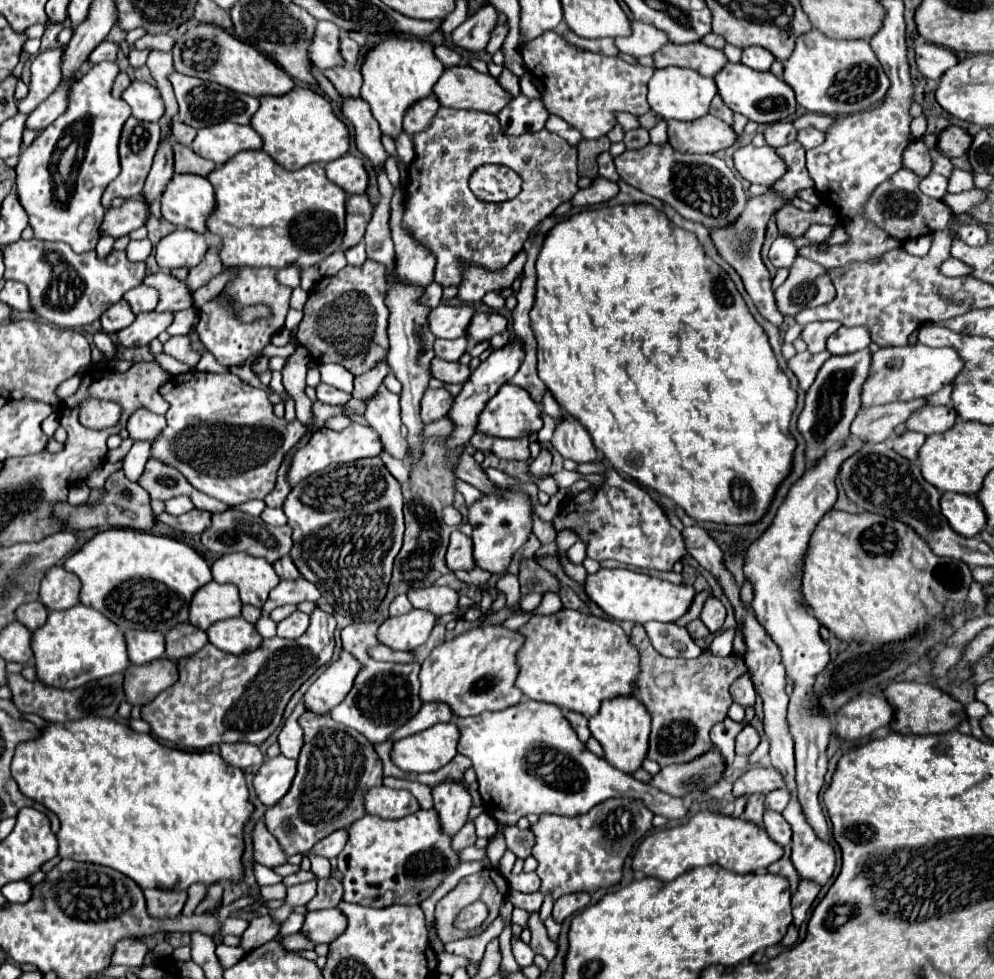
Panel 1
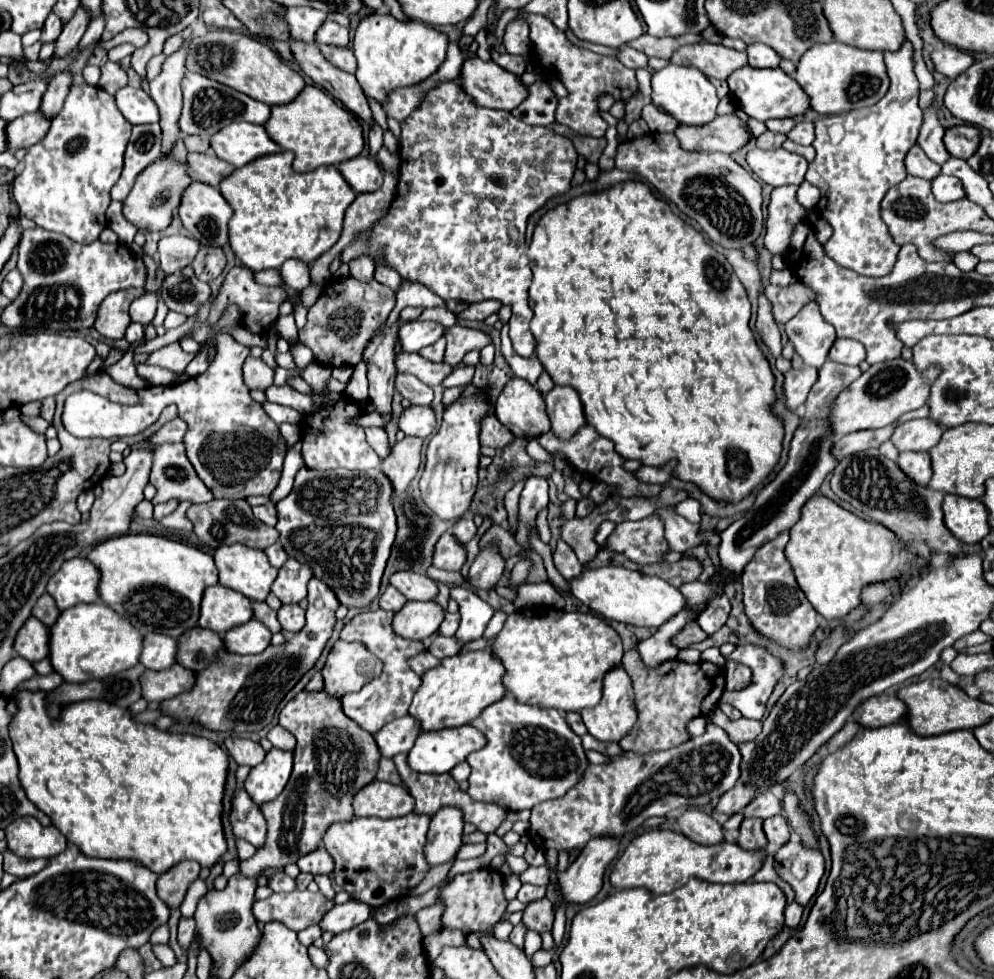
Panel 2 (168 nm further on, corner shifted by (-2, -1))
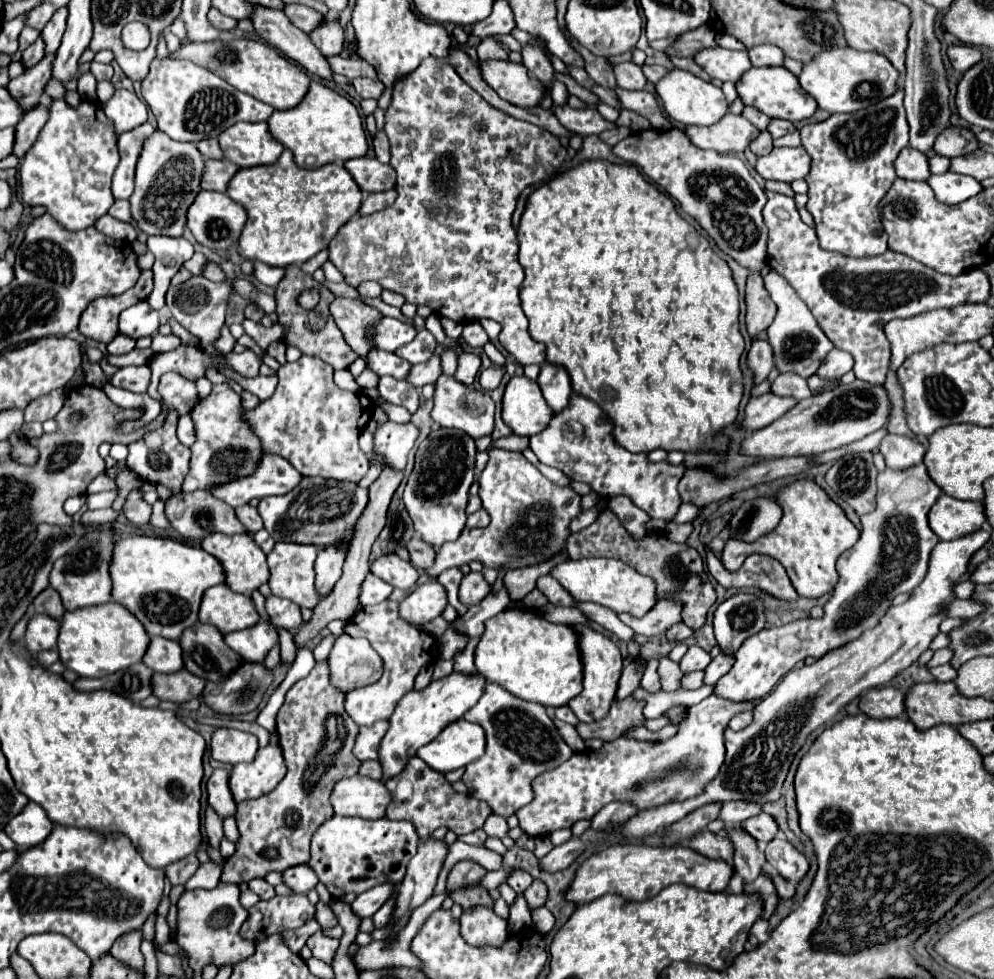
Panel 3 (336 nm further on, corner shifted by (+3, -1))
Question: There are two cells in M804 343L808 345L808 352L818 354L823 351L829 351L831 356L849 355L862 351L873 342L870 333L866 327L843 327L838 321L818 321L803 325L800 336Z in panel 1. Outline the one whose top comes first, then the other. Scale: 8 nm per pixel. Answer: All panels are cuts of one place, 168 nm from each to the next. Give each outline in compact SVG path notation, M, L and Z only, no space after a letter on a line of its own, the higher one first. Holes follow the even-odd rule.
M818 321L803 325L800 336L808 345L808 352L818 354L827 351L827 339L836 333L841 324L838 321Z
M840 326L836 333L827 339L827 351L831 356L849 355L862 351L872 343L870 333L866 327L843 327Z

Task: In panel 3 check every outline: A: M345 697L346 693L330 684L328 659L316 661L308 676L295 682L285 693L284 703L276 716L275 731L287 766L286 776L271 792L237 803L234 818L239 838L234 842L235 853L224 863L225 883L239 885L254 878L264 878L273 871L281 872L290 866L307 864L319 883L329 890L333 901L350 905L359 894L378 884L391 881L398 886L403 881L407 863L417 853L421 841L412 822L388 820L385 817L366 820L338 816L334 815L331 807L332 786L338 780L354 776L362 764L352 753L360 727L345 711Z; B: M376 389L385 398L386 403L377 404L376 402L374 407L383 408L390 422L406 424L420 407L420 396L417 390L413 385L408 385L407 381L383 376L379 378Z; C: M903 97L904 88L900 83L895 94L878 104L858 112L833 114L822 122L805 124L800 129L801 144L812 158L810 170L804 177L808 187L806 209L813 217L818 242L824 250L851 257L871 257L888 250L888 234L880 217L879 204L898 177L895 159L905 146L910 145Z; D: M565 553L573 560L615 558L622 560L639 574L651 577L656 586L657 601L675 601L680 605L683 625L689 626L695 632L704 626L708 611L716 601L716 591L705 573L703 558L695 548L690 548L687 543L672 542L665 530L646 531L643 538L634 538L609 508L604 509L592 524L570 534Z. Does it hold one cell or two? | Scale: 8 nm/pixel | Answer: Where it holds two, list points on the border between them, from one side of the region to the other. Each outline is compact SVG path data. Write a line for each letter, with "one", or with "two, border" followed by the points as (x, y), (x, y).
A: two, border (333, 814), (313, 832), (309, 842), (307, 863)
B: two, border (386, 402), (389, 401), (393, 404), (402, 405), (411, 415)
C: one
D: one

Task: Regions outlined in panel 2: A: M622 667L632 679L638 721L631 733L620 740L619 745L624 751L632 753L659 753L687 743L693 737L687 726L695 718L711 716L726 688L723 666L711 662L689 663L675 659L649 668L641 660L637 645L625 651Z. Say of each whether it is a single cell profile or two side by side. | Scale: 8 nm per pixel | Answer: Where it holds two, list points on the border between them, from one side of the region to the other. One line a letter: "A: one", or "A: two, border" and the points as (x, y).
A: one

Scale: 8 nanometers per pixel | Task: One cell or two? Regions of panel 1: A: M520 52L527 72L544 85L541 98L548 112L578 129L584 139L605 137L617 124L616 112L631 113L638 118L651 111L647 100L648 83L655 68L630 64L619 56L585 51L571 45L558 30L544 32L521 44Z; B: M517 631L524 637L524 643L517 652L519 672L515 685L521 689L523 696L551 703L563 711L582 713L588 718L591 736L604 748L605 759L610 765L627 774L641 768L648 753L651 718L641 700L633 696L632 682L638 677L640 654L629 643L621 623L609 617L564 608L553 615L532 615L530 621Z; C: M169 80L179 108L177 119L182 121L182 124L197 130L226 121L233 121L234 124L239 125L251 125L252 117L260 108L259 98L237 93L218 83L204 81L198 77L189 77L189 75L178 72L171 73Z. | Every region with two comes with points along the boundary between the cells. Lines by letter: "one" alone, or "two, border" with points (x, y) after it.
A: one
B: two, border (632, 695), (618, 694), (605, 699), (599, 705), (598, 710), (588, 718)
C: one

